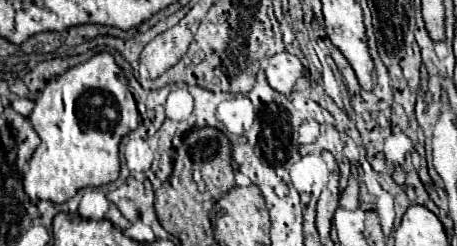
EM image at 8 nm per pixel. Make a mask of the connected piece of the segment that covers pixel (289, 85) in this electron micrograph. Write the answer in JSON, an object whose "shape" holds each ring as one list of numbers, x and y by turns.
{"shape":[[289,52,273,54,265,68,269,86,285,96,289,96,293,92,293,86,301,74,303,74,303,64,299,62,297,56,289,54]]}

